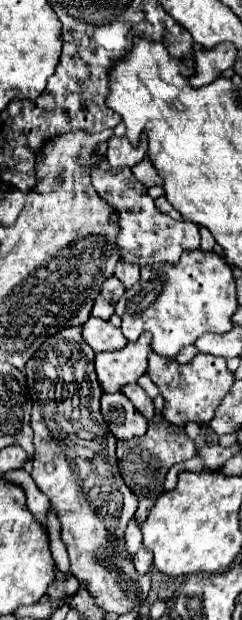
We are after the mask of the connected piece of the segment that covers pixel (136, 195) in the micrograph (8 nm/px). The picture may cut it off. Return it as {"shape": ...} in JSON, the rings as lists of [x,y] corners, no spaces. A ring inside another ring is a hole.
{"shape":[[[102,160],[90,170],[90,178],[96,194],[100,194],[100,198],[112,206],[114,210],[112,220],[118,222],[120,226],[118,234],[120,260],[138,266],[158,262],[174,264],[186,250],[200,248],[200,228],[188,220],[172,220],[170,216],[162,214],[154,206],[154,200],[148,196],[148,188],[134,178],[130,168],[112,168],[108,166],[106,160]]]}

